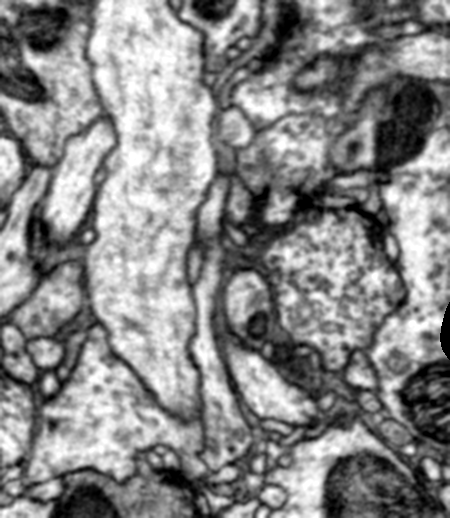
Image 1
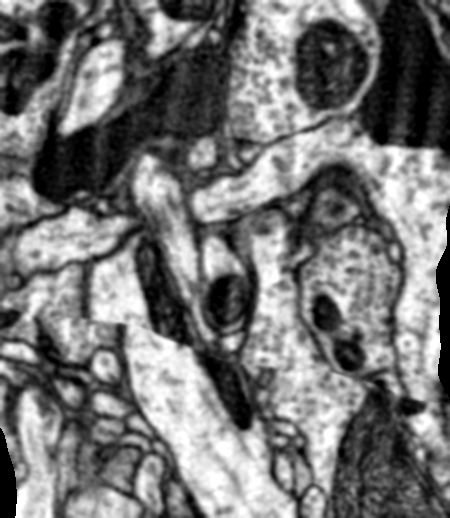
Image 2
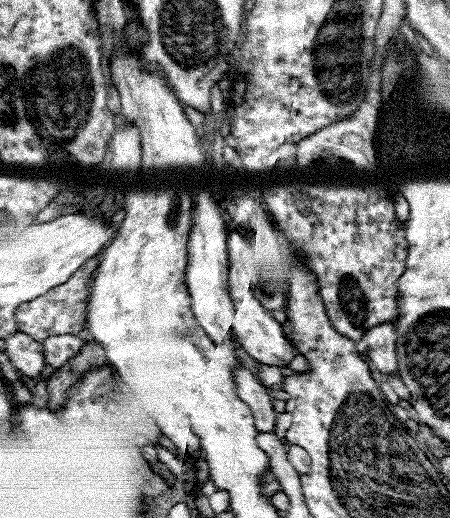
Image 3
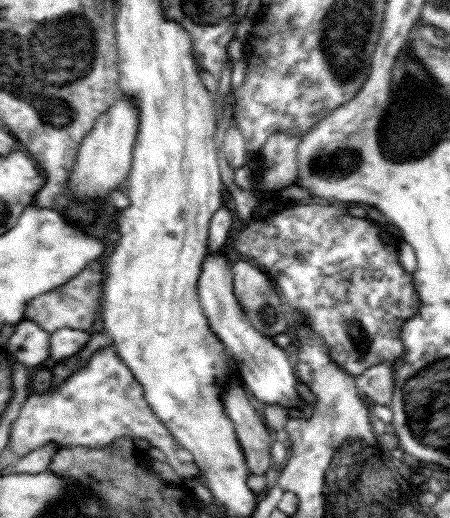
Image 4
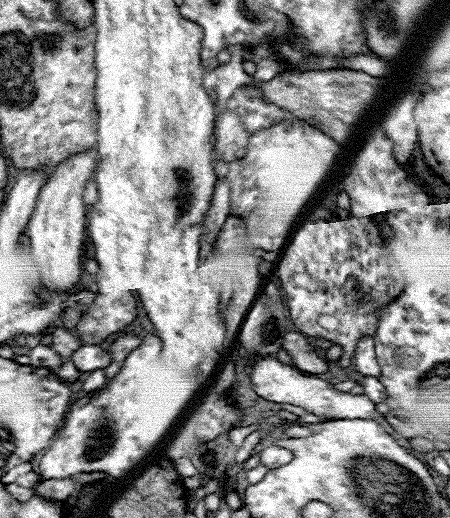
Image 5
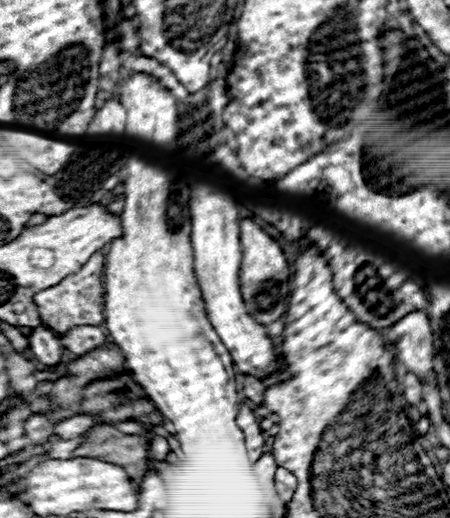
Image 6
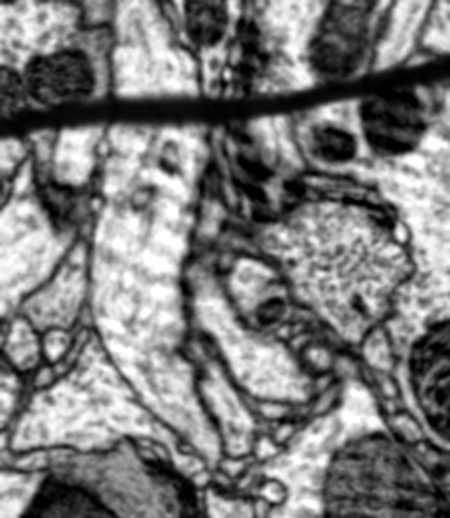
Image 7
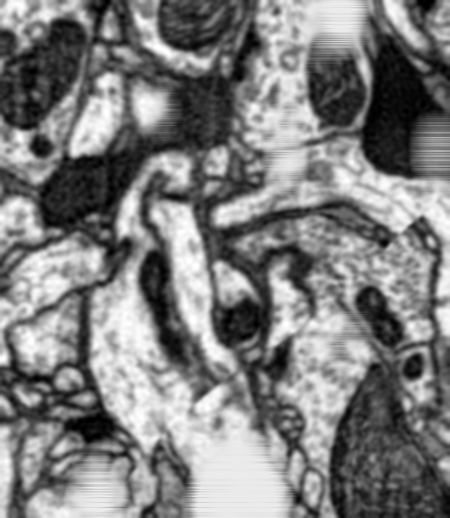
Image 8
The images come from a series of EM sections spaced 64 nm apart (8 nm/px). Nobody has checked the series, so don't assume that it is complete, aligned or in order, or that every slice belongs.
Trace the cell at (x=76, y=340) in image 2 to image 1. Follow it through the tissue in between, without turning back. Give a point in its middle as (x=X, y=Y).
(x=60, y=297)

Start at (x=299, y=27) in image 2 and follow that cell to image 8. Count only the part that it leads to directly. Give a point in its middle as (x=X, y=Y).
(x=311, y=65)

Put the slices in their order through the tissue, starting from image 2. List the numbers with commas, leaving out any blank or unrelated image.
2, 8, 6, 3, 4, 7, 1, 5

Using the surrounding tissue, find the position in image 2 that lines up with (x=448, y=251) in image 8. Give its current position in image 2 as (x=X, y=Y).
(x=408, y=263)

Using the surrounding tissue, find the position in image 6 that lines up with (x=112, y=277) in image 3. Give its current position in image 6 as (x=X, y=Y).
(x=118, y=272)

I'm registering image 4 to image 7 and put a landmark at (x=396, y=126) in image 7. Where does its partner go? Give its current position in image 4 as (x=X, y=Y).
(x=404, y=141)

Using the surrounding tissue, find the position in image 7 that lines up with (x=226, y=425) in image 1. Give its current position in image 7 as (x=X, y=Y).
(x=223, y=416)

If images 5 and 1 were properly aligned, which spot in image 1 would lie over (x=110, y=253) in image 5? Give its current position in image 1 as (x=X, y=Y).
(x=104, y=226)

